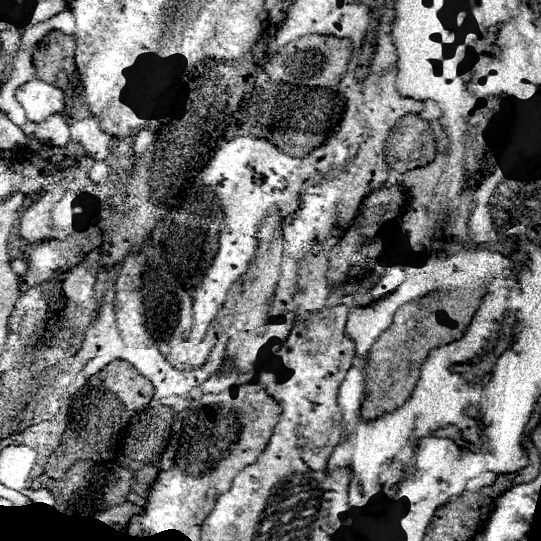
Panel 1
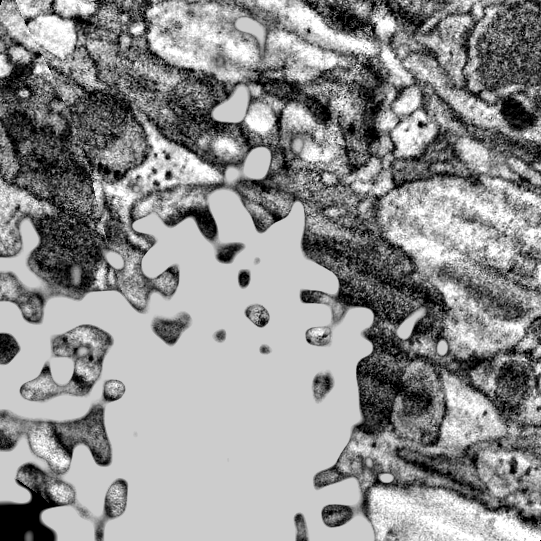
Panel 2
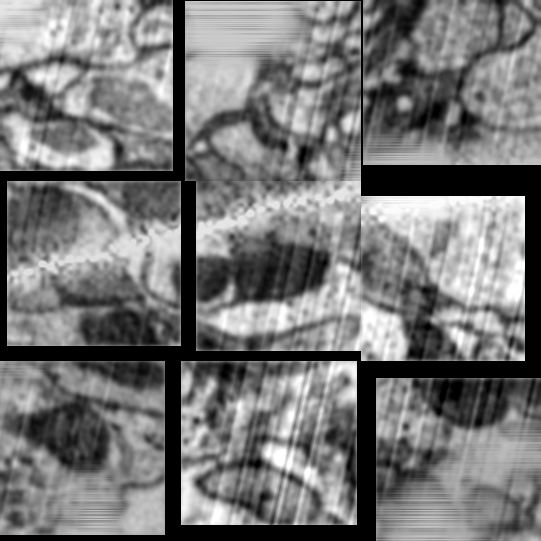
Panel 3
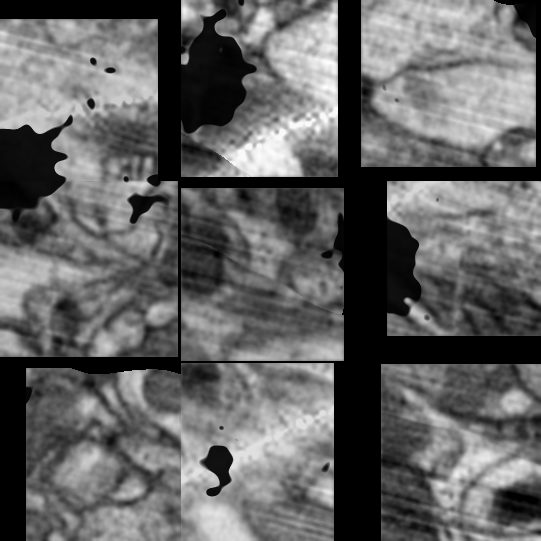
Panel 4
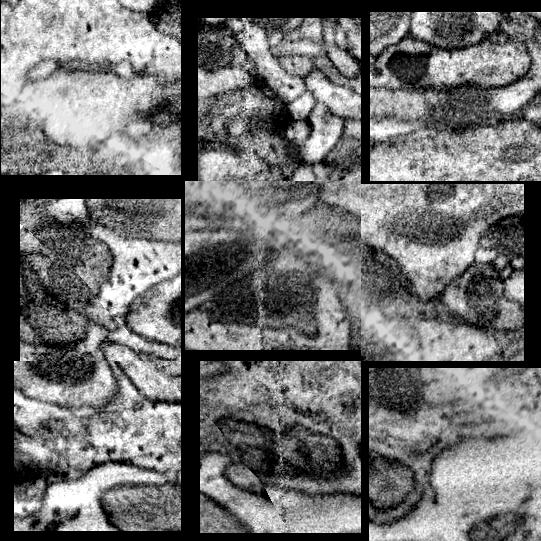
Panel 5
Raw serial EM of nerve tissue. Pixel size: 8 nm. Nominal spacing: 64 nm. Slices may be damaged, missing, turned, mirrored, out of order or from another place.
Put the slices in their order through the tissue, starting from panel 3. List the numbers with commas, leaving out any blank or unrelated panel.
3, 4, 1, 2, 5

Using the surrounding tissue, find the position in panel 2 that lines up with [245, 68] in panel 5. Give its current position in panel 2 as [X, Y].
[365, 45]

